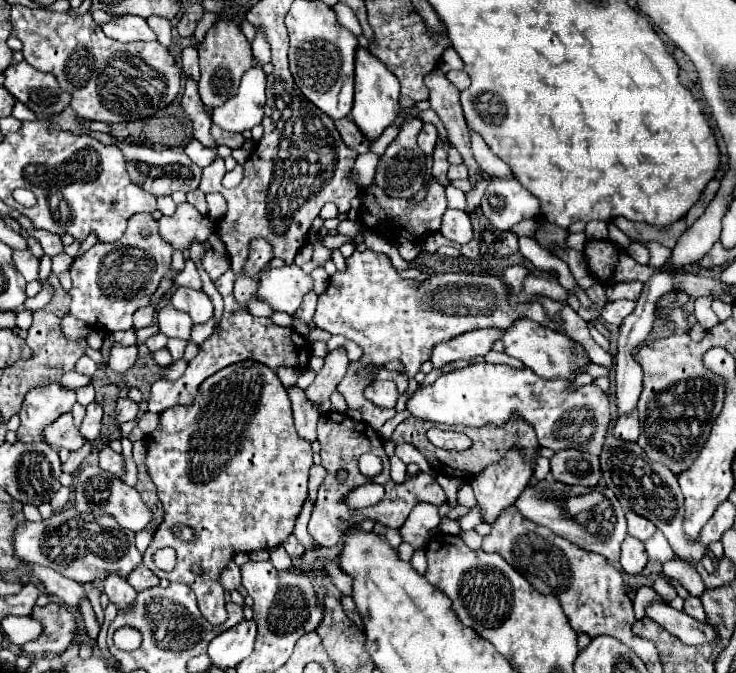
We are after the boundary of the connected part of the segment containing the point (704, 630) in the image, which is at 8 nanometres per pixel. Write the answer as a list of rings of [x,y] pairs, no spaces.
[[[655,602],[655,604],[649,604],[645,608],[645,612],[649,618],[653,618],[657,624],[661,624],[665,630],[675,634],[685,644],[699,646],[699,644],[717,644],[719,642],[719,634],[715,630],[715,626],[711,626],[707,622],[697,622],[683,610],[675,610],[669,604]]]

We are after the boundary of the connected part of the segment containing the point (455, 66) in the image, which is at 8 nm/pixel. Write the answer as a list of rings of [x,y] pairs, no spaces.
[[[449,46],[449,48],[443,52],[443,56],[441,56],[439,68],[441,68],[443,72],[449,72],[449,70],[463,70],[463,60],[461,60],[459,54]]]

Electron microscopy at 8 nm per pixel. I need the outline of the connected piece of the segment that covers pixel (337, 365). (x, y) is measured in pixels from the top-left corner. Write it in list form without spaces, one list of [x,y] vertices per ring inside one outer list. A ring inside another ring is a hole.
[[[337,348],[333,352],[329,352],[327,358],[325,358],[325,364],[321,368],[321,372],[313,380],[313,384],[305,390],[307,396],[309,396],[309,400],[313,400],[315,404],[319,404],[323,412],[329,412],[329,408],[331,408],[329,396],[335,392],[337,384],[345,376],[347,366],[349,366],[349,358],[347,358],[345,348]]]

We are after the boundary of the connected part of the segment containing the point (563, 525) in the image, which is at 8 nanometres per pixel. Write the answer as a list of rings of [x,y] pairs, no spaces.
[[[541,480],[527,484],[521,496],[513,502],[513,506],[521,512],[523,518],[551,528],[561,538],[573,542],[575,546],[605,556],[609,562],[619,562],[619,546],[625,538],[625,520],[623,520],[623,506],[617,496],[605,486],[569,486],[557,480]]]

